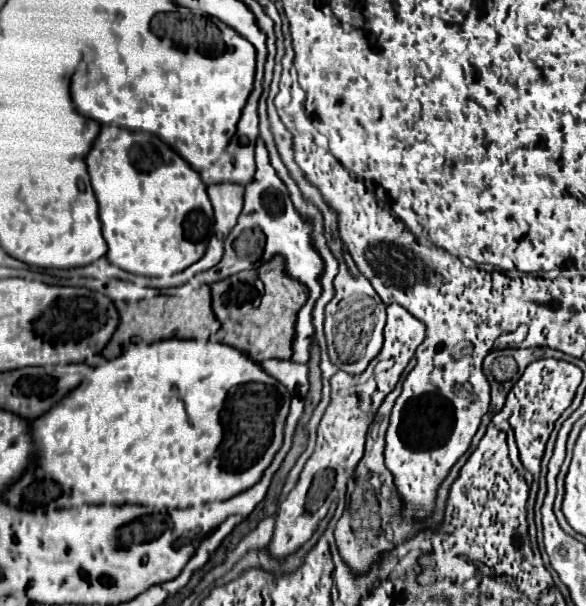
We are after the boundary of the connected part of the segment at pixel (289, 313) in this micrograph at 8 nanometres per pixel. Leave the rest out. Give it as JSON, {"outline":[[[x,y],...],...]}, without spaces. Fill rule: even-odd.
{"outline":[[[280,255],[256,269],[212,283],[212,309],[216,319],[222,323],[218,341],[246,351],[254,361],[260,363],[266,359],[290,359],[296,315],[306,299],[306,285],[288,277],[284,257]]]}

